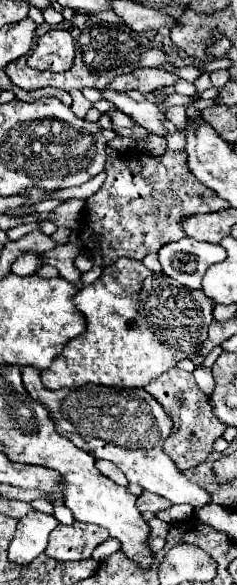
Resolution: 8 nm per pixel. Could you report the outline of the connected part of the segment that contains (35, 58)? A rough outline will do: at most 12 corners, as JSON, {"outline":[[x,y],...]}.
{"outline":[[52,29],[38,37],[28,65],[40,71],[66,71],[72,35]]}

